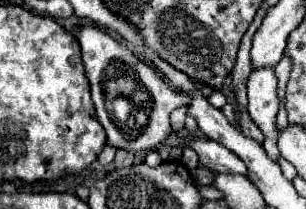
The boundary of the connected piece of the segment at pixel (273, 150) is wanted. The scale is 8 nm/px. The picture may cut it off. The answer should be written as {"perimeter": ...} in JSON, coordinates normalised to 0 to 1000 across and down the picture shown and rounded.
{"perimeter":[[[843,321],[810,368],[810,541],[824,579],[863,627],[863,722],[908,780],[915,722],[902,703],[902,550],[915,522],[908,368],[895,321]]]}

